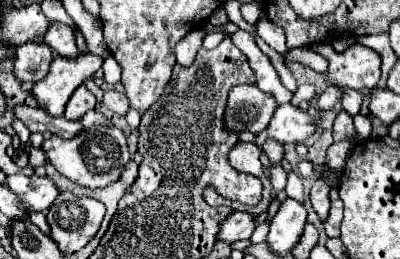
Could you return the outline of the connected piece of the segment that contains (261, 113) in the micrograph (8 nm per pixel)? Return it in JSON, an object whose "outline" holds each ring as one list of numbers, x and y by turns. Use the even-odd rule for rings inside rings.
{"outline":[[233,86,223,116,225,130,259,134,267,128,275,108,275,100,257,86]]}

